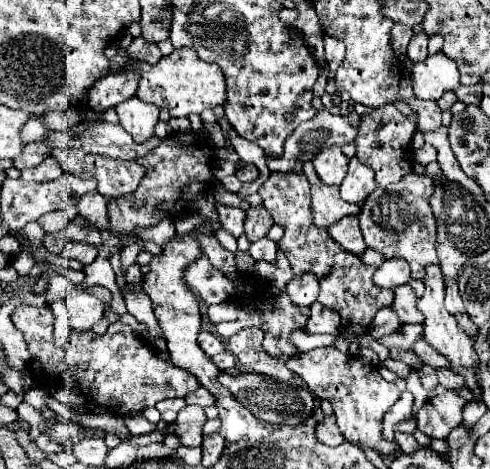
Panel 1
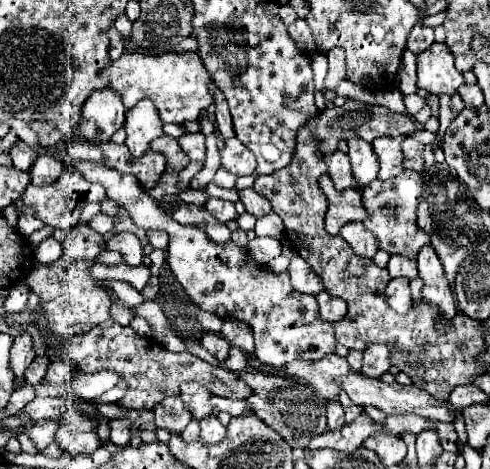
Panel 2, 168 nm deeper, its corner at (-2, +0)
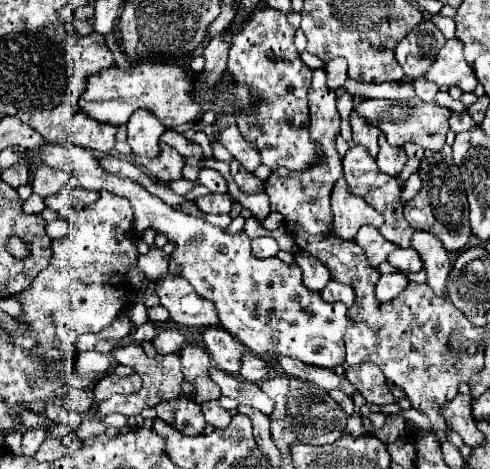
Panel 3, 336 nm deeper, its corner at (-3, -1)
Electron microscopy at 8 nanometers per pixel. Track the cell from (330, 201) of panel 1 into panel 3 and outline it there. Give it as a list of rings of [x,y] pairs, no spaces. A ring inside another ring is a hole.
[[[339,179],[331,193],[331,205],[333,205],[333,231],[341,239],[353,239],[359,227],[383,225],[383,215],[379,215],[371,205],[363,201],[363,197],[351,195],[347,191],[345,179]]]

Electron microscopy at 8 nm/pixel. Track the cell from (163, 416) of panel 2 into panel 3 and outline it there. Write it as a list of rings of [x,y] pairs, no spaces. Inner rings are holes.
[[[169,399],[159,403],[159,407],[155,407],[157,417],[163,419],[165,423],[173,425],[175,429],[179,429],[185,435],[201,435],[203,427],[205,427],[205,419],[201,413],[201,407],[197,403],[193,403],[191,399]]]

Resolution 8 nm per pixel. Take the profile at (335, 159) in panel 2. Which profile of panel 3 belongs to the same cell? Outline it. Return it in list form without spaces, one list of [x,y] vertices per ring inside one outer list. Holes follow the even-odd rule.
[[[351,147],[343,157],[343,177],[353,195],[367,195],[371,189],[383,185],[389,175],[383,175],[377,163],[367,155],[363,147]]]

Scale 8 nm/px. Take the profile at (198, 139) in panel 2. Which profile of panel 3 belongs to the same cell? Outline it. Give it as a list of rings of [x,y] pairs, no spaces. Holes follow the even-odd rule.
[[[203,167],[203,169],[199,171],[199,183],[205,185],[205,187],[209,187],[213,193],[227,193],[227,183],[225,183],[225,179],[221,177],[221,173],[209,171],[207,167]]]

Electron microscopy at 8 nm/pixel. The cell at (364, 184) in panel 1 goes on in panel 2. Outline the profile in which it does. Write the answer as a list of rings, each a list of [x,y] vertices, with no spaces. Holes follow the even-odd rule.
[[[352,136],[348,140],[348,156],[352,162],[352,172],[362,186],[366,186],[378,176],[378,158],[370,142],[358,136]]]

